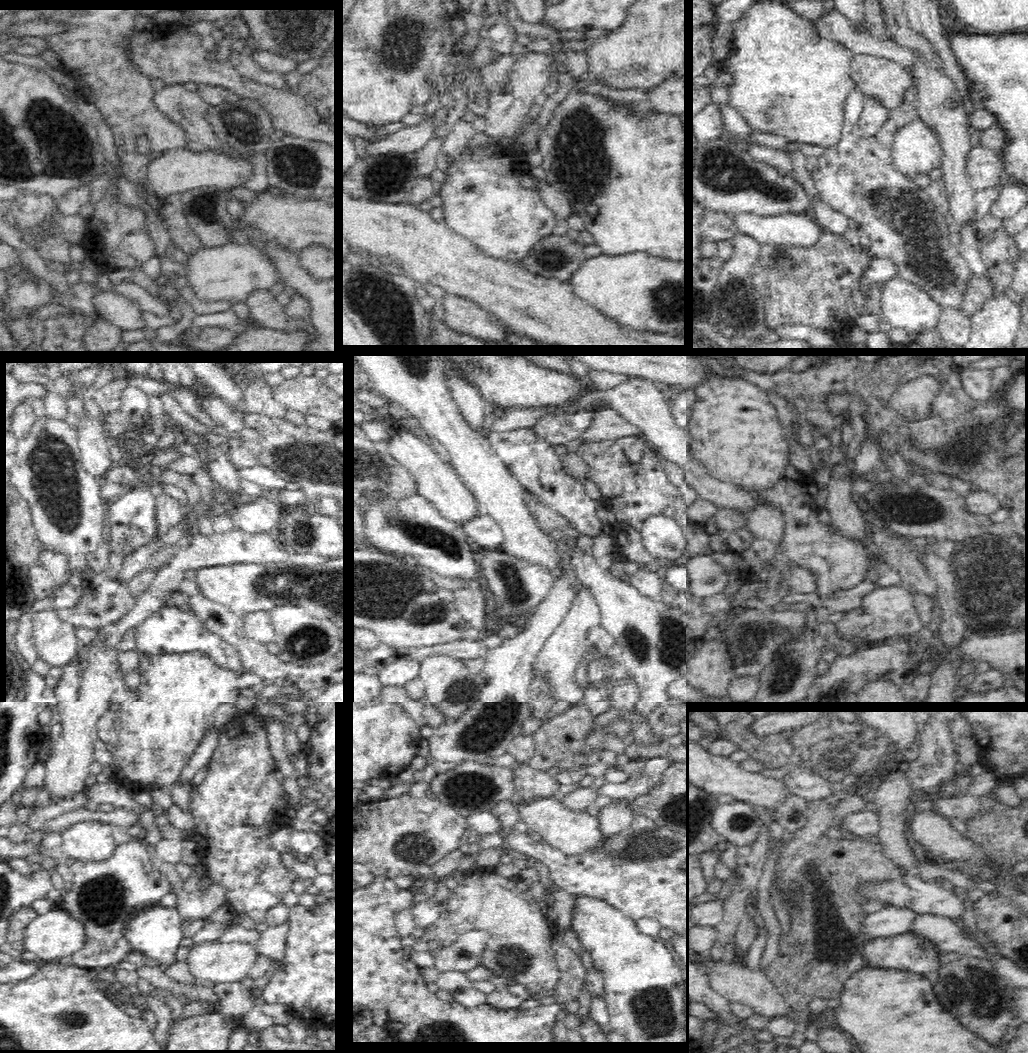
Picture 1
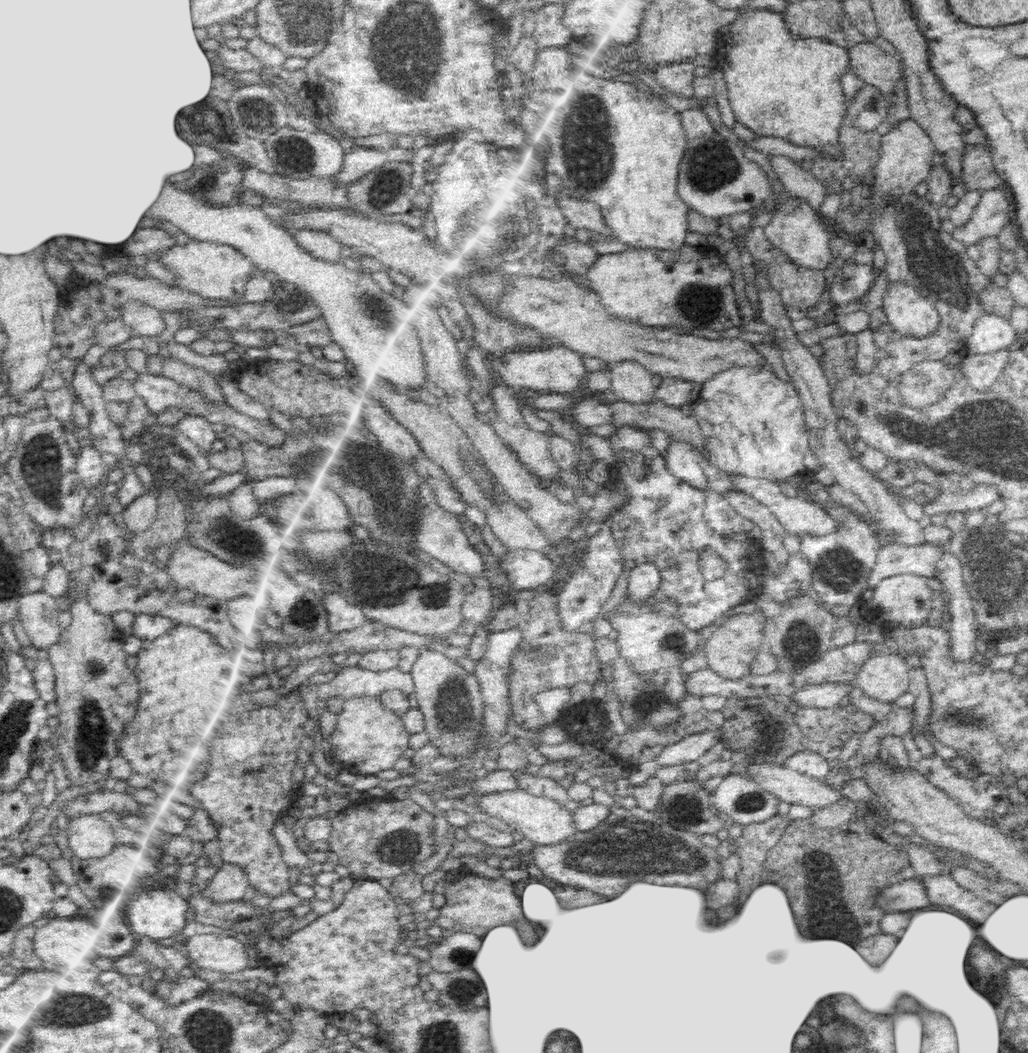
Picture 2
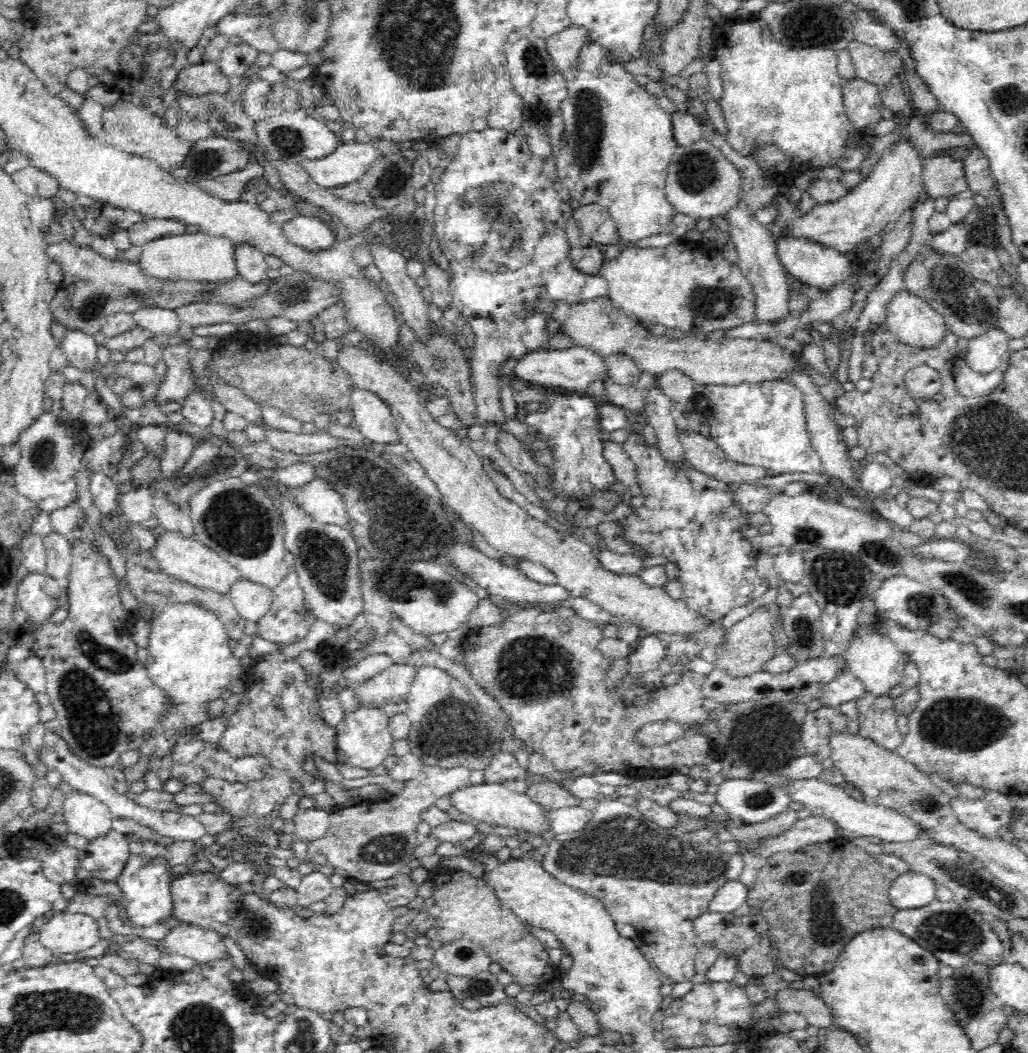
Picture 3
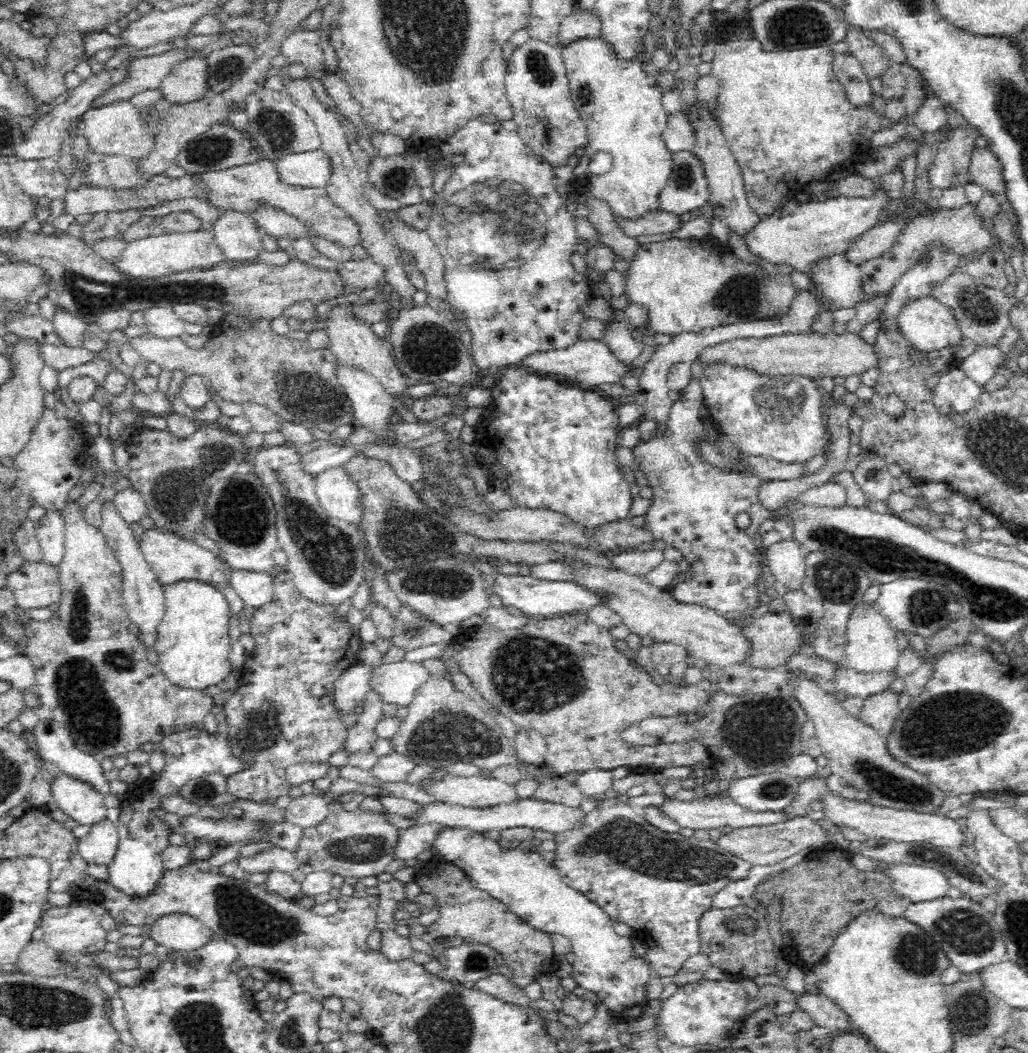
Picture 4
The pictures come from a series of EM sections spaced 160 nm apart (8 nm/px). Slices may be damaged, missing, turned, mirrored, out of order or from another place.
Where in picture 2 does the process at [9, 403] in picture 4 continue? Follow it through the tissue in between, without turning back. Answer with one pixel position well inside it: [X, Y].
[26, 301]

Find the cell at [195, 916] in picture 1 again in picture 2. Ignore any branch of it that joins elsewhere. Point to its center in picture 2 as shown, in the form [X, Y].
[229, 886]

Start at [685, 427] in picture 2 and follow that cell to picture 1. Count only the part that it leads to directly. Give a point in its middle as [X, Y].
[608, 424]

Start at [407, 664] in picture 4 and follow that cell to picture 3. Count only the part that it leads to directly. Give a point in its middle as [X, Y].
[393, 685]

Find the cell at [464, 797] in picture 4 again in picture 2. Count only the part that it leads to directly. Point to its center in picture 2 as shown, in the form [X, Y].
[543, 822]

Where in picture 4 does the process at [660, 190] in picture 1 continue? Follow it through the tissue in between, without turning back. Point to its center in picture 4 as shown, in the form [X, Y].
[623, 109]

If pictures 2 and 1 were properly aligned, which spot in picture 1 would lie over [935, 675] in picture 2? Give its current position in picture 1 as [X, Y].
[928, 685]

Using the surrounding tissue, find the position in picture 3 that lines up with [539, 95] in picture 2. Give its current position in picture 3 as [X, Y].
[542, 89]

